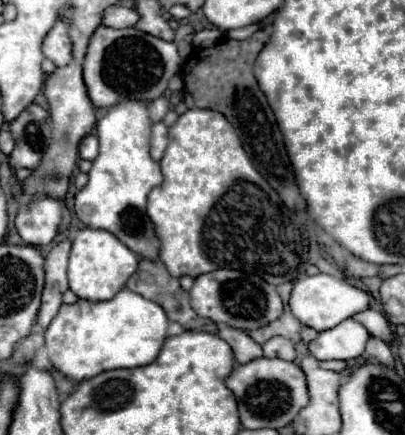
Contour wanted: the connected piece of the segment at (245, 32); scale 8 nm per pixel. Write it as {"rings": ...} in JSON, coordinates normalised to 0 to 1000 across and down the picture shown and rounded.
{"rings":[[[617,57],[617,62],[593,62],[593,67],[578,67],[578,71],[563,71],[563,90],[583,90],[583,94],[598,94],[598,90],[612,90],[632,67],[642,67],[637,57]]]}

